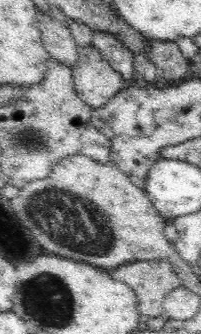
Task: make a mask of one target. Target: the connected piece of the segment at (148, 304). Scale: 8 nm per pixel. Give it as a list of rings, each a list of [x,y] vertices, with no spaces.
[[[133,261],[111,272],[115,280],[127,282],[135,290],[140,315],[151,318],[164,313],[167,294],[182,286],[169,261]]]

